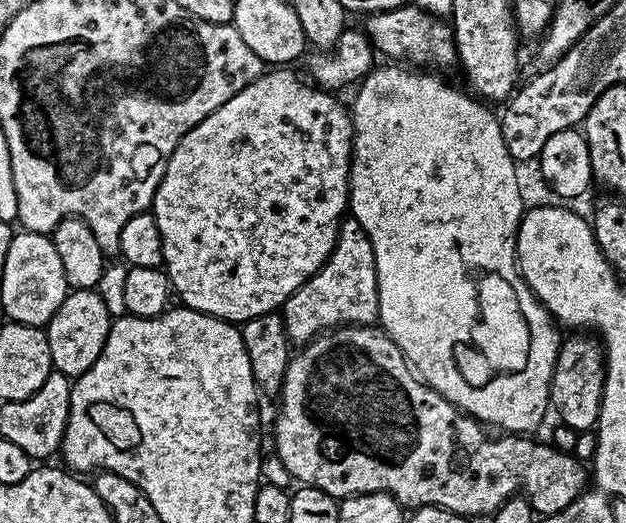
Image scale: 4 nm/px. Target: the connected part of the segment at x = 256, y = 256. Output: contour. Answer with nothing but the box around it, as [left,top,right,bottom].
[150,70,352,322]

